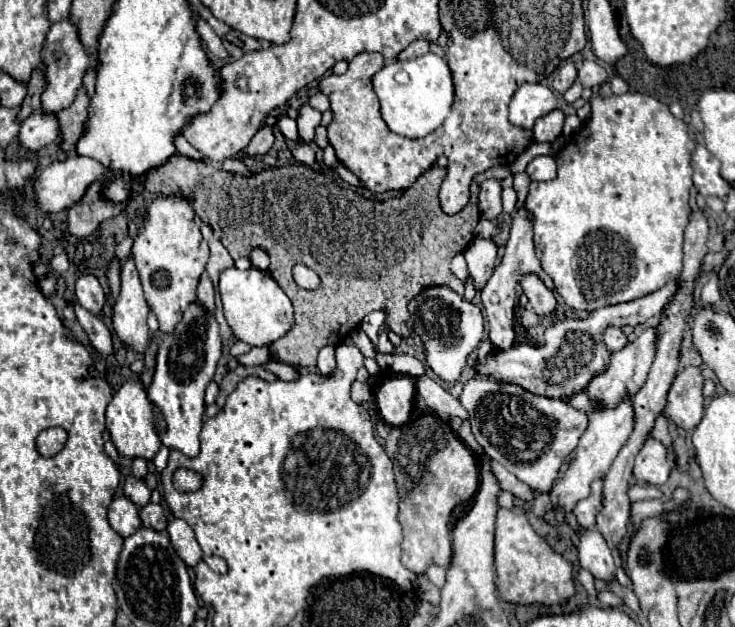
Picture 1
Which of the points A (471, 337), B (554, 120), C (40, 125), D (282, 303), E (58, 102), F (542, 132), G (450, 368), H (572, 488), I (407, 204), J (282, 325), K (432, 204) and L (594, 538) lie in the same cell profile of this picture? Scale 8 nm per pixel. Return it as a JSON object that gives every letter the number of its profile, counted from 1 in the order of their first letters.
{"A":1,"B":2,"C":3,"D":4,"E":5,"F":2,"G":1,"H":6,"I":7,"J":4,"K":7,"L":8}

